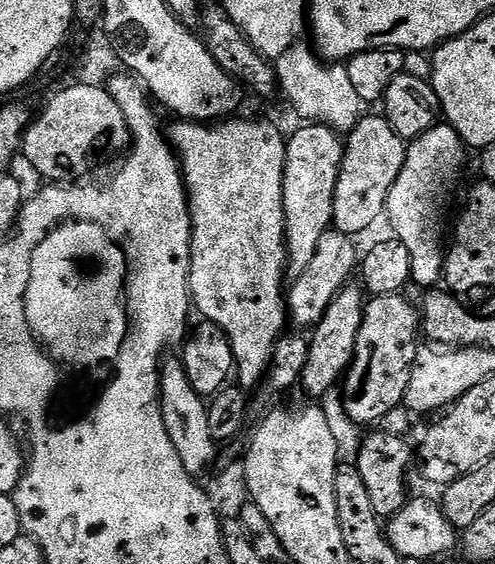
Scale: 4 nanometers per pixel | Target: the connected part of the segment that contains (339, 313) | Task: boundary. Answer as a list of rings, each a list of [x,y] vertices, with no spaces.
[[[359,285],[342,287],[338,296],[326,308],[322,320],[311,329],[308,343],[308,359],[304,371],[300,373],[300,386],[308,394],[324,394],[337,389],[338,383],[348,372],[348,365],[354,356],[354,344],[358,344],[358,328],[362,328],[366,294]]]

